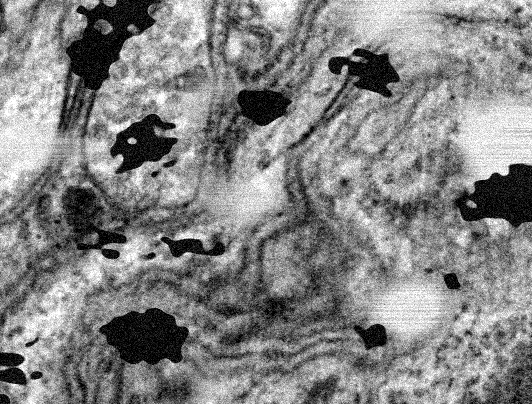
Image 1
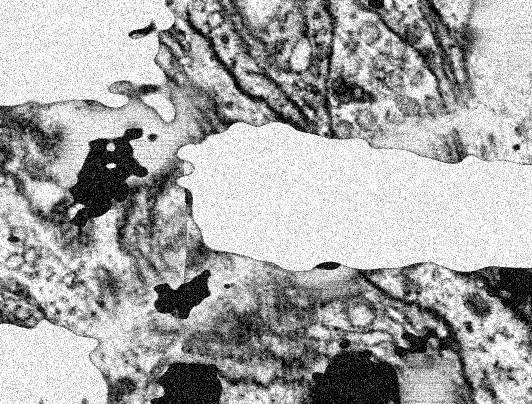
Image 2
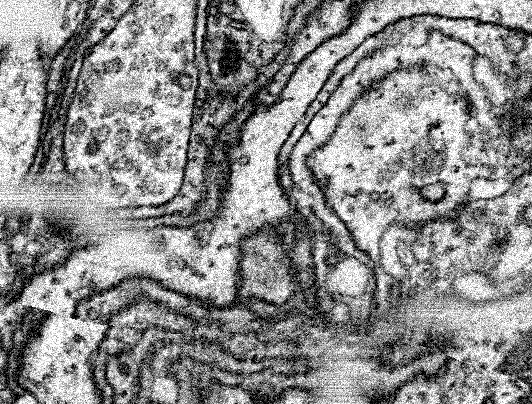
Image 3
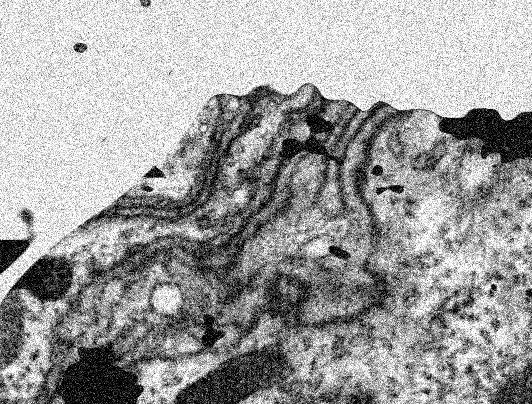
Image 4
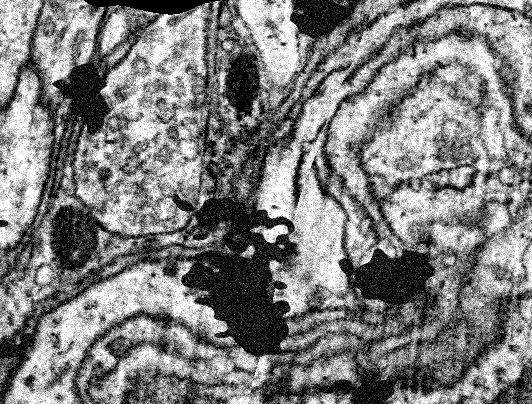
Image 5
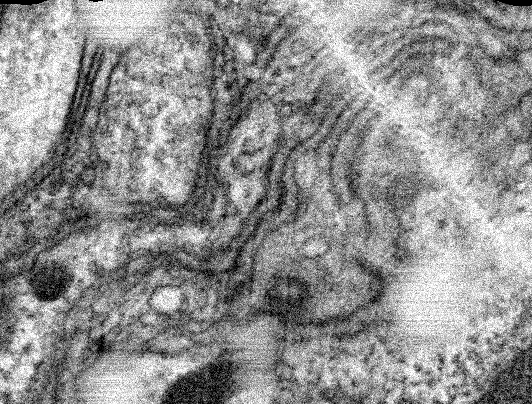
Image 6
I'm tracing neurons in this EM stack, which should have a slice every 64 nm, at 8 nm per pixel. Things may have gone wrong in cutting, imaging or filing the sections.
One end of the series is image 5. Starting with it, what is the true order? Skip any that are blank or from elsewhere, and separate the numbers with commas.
5, 3, 1, 2, 6, 4

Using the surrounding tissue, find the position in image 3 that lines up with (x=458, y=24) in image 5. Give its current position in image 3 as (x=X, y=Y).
(x=433, y=40)

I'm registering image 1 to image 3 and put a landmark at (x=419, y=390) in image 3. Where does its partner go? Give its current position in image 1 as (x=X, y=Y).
(x=401, y=386)

